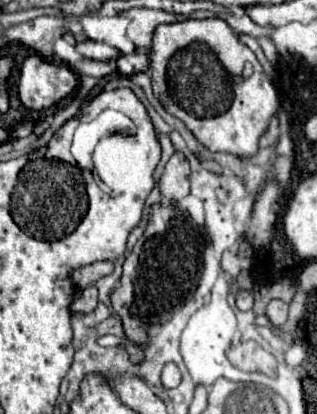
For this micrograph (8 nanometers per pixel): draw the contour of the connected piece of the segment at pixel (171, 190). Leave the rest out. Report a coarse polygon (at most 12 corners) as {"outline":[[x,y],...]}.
{"outline":[[174,151],[160,177],[170,201],[188,195],[190,165]]}

